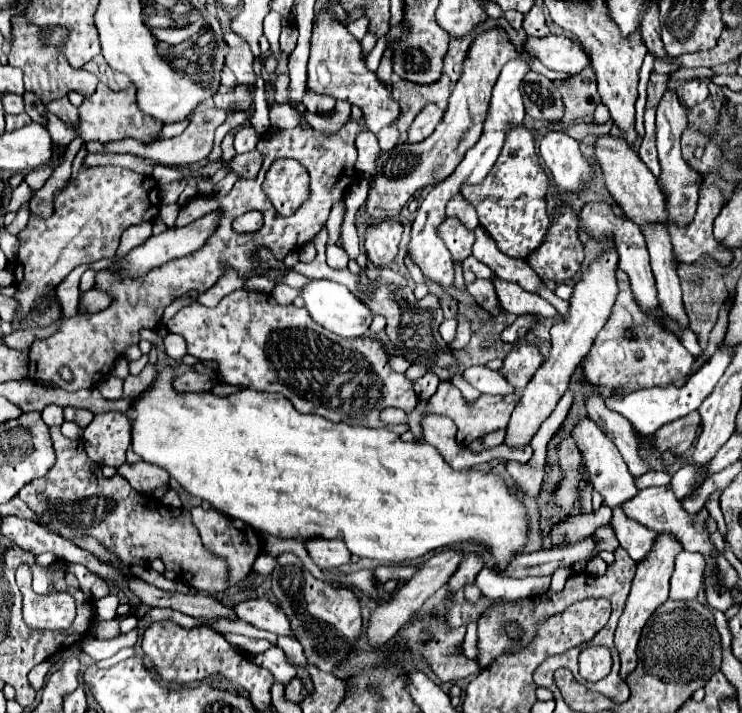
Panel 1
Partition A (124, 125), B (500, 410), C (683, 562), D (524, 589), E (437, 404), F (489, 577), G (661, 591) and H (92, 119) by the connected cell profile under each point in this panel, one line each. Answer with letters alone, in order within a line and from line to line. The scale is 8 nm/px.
A H
B E
C
D F
G

